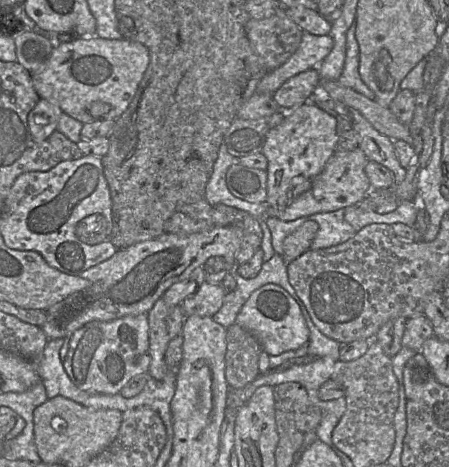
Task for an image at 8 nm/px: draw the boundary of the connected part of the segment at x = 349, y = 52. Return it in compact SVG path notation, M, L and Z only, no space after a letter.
M356 17L346 35L346 58L343 72L338 79L340 85L351 88L369 99L375 95L371 89L362 81L359 74L360 52L356 39Z

